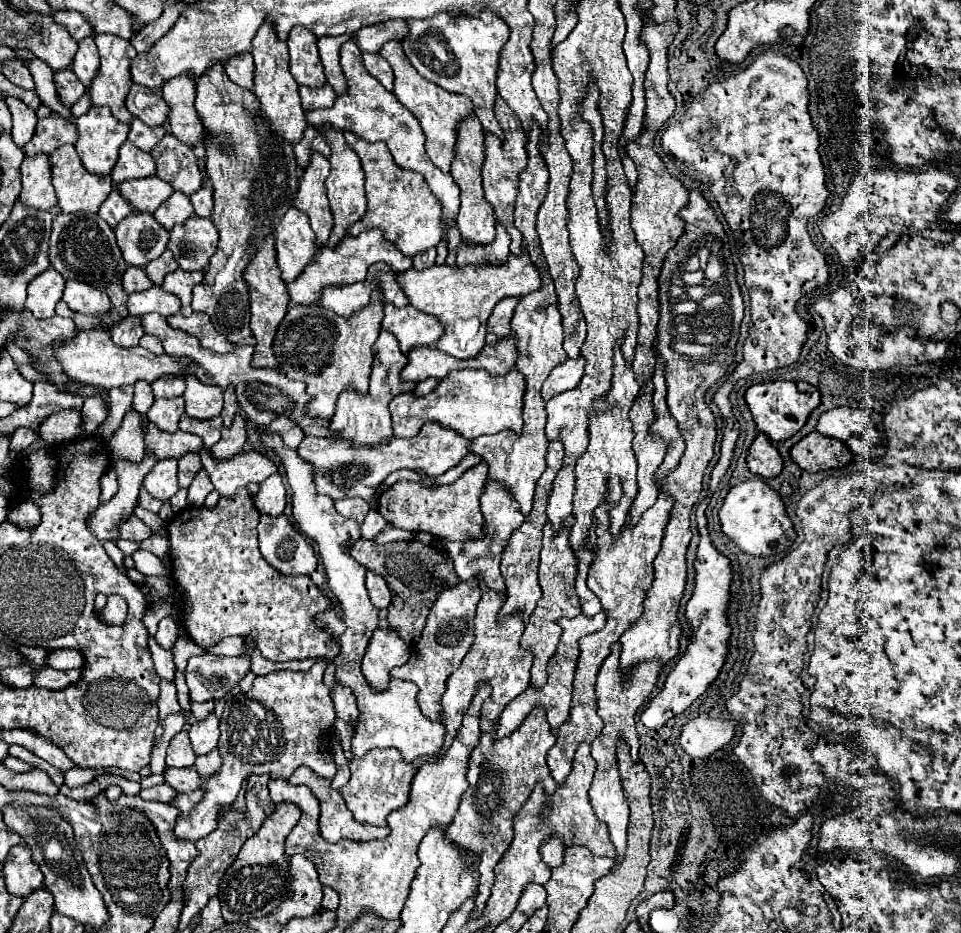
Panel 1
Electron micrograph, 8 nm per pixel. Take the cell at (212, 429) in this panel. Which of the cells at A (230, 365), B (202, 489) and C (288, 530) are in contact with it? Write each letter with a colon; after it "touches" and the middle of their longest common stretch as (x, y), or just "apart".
A: apart
B: apart
C: apart

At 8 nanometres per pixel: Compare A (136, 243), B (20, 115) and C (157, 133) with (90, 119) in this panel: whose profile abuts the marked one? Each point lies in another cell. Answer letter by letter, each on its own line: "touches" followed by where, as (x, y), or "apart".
A: apart
B: apart
C: touches (128, 130)

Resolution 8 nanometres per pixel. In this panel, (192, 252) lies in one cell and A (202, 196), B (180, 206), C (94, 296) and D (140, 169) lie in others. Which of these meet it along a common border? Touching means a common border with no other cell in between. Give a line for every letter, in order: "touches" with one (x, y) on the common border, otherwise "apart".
A: touches (200, 216)
B: touches (181, 223)
C: apart
D: apart

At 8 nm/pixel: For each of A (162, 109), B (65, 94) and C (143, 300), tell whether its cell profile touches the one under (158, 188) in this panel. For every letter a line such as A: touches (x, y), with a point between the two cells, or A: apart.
A: apart
B: apart
C: apart

